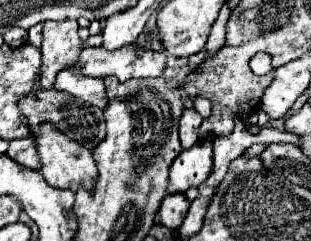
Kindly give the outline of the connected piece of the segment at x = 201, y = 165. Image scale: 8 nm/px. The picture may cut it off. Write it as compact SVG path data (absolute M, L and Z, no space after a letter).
M201 140L191 150L183 150L175 158L175 162L171 164L167 194L185 194L185 190L189 190L189 188L199 188L199 184L209 178L211 170L213 170L213 150L209 150L209 142L207 140Z

